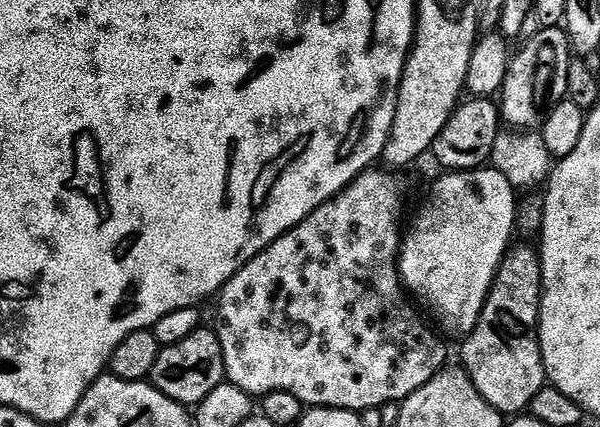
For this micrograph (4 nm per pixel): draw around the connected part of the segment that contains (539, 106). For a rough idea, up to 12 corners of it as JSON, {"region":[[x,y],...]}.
{"region":[[545,27],[514,52],[501,119],[538,132],[567,98],[566,30]]}

